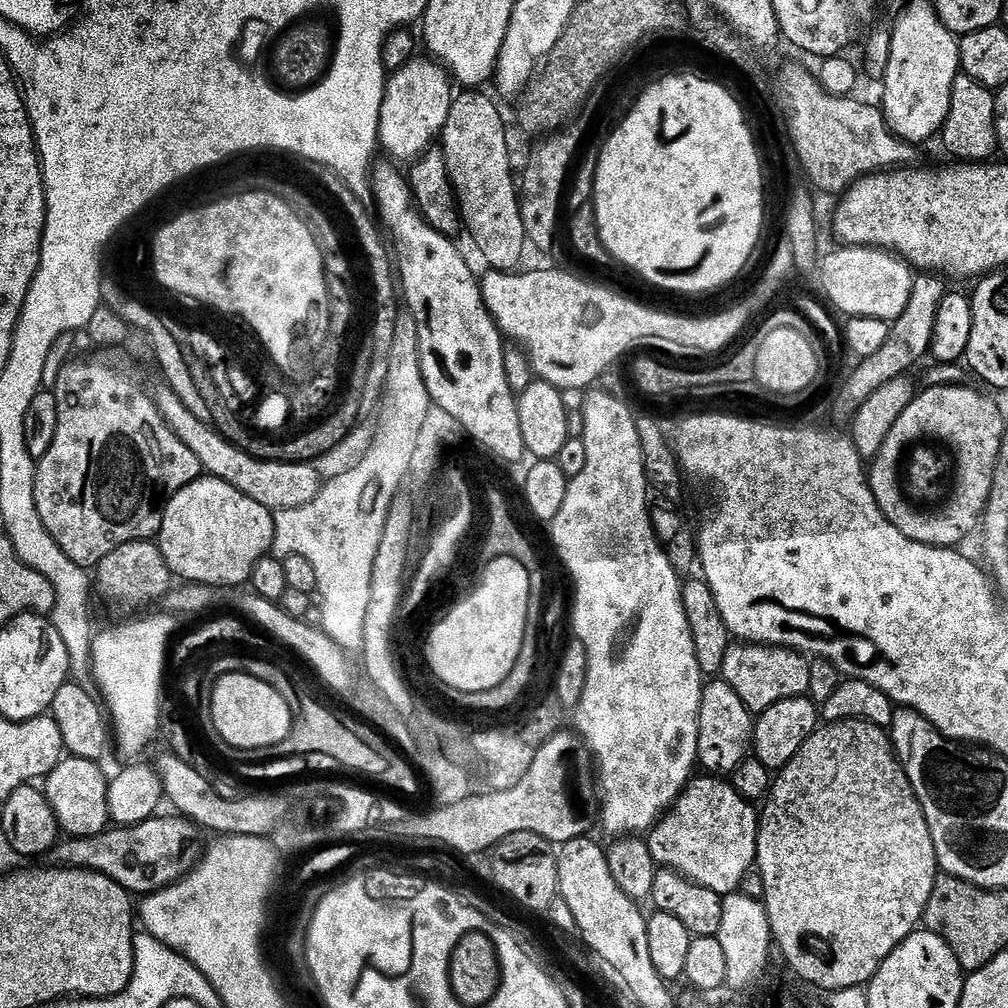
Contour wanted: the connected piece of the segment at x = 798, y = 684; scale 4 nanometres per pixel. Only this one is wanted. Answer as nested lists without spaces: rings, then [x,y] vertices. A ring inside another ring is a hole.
[[[734,642],[727,648],[720,676],[742,698],[743,704],[752,714],[757,716],[775,702],[807,695],[810,684],[809,666],[809,659],[791,648]]]

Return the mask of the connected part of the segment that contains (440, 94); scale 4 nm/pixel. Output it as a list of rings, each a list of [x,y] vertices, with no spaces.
[[[417,58],[411,60],[406,67],[398,72],[391,73],[384,90],[384,101],[380,111],[380,143],[379,147],[389,152],[391,159],[396,162],[408,160],[415,162],[437,143],[447,124],[450,108],[454,99],[454,81],[443,64],[431,58]]]

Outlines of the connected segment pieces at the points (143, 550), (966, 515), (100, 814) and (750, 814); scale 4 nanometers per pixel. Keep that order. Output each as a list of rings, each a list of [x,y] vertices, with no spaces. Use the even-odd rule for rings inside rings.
[[[135,540],[118,546],[94,568],[94,584],[108,600],[125,604],[128,608],[144,608],[155,600],[163,601],[173,591],[174,573],[166,562],[159,543],[152,540]]]
[[[969,386],[924,388],[923,391],[917,395],[916,399],[910,402],[910,406],[906,406],[906,410],[900,415],[898,422],[894,422],[894,426],[882,446],[882,450],[876,453],[870,464],[872,493],[876,499],[876,505],[882,510],[884,517],[887,518],[899,532],[906,534],[906,538],[910,538],[919,544],[931,544],[933,548],[960,546],[960,543],[979,526],[980,520],[982,524],[982,517],[985,515],[988,499],[990,498],[990,490],[992,489],[992,476],[996,472],[996,459],[1000,453],[1000,443],[1006,434],[1004,420],[1000,417],[1000,412],[996,409],[995,402],[987,400],[982,393],[975,392],[974,389],[968,387]]]
[[[69,755],[61,759],[58,766],[43,781],[42,791],[47,796],[56,815],[56,821],[69,837],[93,836],[109,827],[108,785],[109,777],[104,777],[101,765],[94,760]]]
[[[712,774],[697,775],[647,833],[653,862],[660,868],[681,872],[687,880],[714,890],[721,898],[739,893],[740,883],[756,863],[760,816],[752,808],[755,808],[753,801],[742,798],[727,779]]]

